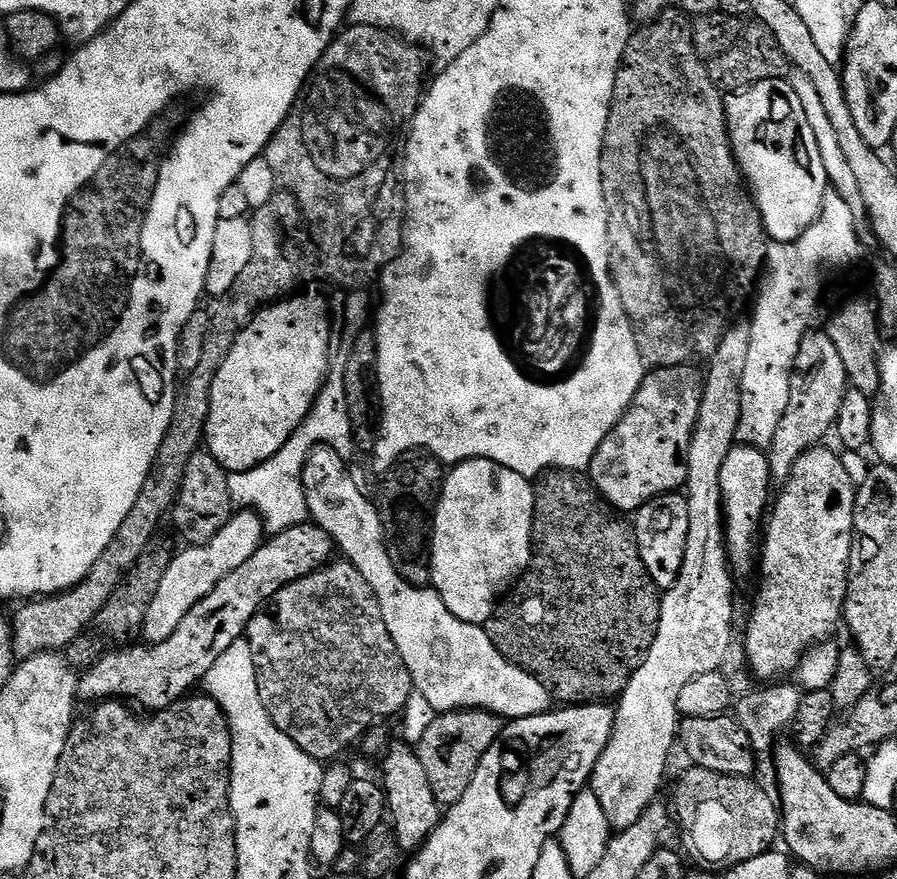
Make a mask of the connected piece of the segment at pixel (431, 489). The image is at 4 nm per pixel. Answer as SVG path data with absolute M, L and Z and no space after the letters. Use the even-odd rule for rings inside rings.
M423 450L407 452L393 464L391 470L383 473L380 497L375 497L374 500L377 510L380 511L384 535L389 545L397 557L405 556L408 559L402 560L400 557L396 560L398 574L402 574L402 578L416 588L429 587L432 582L432 566L425 557L430 552L434 505L445 479L445 465L436 457ZM423 556L424 560L420 560Z

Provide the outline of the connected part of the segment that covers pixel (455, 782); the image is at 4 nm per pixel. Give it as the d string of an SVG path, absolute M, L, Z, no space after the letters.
M461 708L459 712L441 712L430 723L420 741L414 744L422 767L426 769L426 779L434 789L434 798L442 806L457 804L466 794L466 786L474 778L474 770L482 762L486 750L494 746L500 736L501 717L481 708Z

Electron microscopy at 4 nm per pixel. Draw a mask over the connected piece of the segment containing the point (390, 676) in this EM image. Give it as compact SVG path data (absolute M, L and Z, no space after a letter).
M343 558L329 562L308 576L298 578L282 590L278 590L278 594L274 594L272 599L261 608L259 617L249 622L246 639L250 646L250 654L254 654L256 681L260 697L264 703L264 709L267 710L274 722L274 726L278 726L278 730L282 730L282 734L286 734L292 739L303 752L310 754L310 758L321 762L332 762L343 757L340 755L356 739L357 743L369 729L379 725L376 724L379 720L384 720L387 716L399 717L414 691L410 670L406 670L406 662L402 662L402 654L398 654L398 646L394 646L394 638L390 638L390 630L386 630L386 622L382 622L382 610L378 610L378 598L374 598L374 590L370 590L366 578L362 578L362 574L358 574L358 570L354 570L354 566Z

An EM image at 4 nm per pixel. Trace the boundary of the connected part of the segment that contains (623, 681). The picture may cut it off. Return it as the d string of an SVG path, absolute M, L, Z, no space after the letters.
M549 470L535 481L536 501L534 502L534 518L532 519L532 561L524 575L517 579L510 591L497 603L494 614L488 619L486 631L490 642L498 649L511 664L516 664L526 674L538 678L542 686L551 694L553 701L564 706L575 706L578 704L598 704L601 702L615 701L630 682L630 678L642 666L646 654L656 637L656 627L660 621L660 601L662 599L661 589L656 587L650 578L646 566L640 557L636 534L631 523L628 524L623 515L617 512L604 497L597 492L592 485L591 479L582 477L572 470Z

